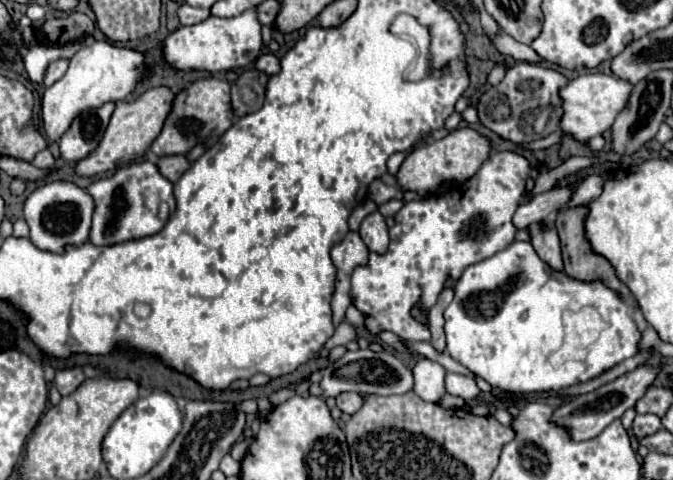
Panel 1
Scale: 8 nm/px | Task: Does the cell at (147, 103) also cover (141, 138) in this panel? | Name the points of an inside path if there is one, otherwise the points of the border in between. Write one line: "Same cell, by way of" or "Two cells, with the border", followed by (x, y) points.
Same cell, by way of (142, 121)

